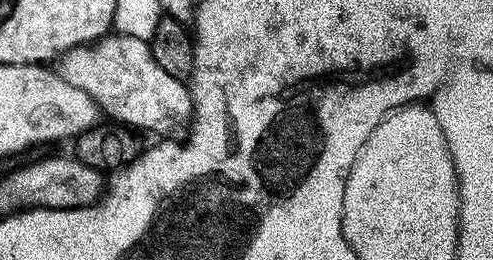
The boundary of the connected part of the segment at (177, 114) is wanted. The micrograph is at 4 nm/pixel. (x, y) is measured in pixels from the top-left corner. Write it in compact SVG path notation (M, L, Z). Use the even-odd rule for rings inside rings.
M109 34L93 43L91 46L71 48L69 52L59 57L58 71L60 76L84 90L97 104L99 111L106 117L113 116L115 123L127 126L132 130L145 128L148 132L164 132L160 134L176 134L180 127L187 125L192 119L192 93L189 85L183 80L174 78L154 62L151 43L139 40L133 36Z

